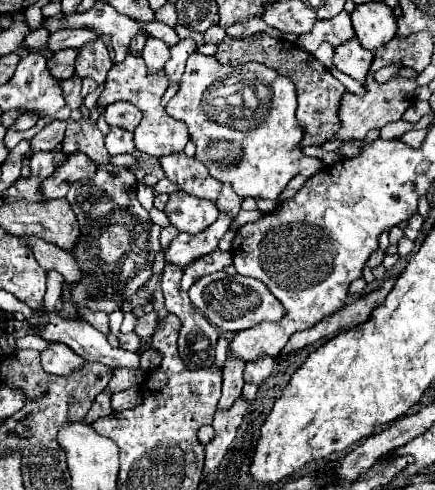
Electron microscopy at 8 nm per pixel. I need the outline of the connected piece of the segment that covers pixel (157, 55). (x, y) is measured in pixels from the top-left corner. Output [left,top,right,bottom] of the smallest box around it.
[140,37,170,71]

